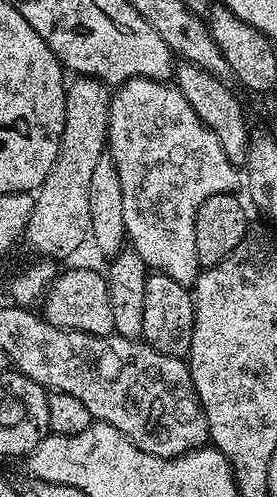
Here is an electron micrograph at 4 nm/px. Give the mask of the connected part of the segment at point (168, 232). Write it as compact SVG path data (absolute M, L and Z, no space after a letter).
M135 76L112 92L106 152L118 170L118 182L122 182L122 215L126 217L126 240L131 251L139 254L149 269L174 278L179 284L195 285L202 271L194 246L198 206L214 194L235 193L242 184L241 169L226 158L222 142L194 114L194 106L186 102L175 83L147 80L145 76Z

